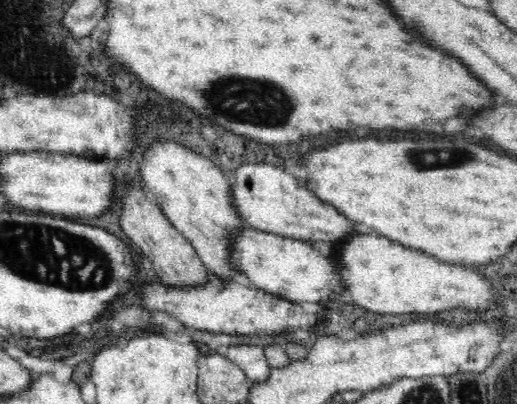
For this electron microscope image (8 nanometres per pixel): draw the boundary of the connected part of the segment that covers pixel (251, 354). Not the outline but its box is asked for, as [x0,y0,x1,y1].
[224,344,271,384]

